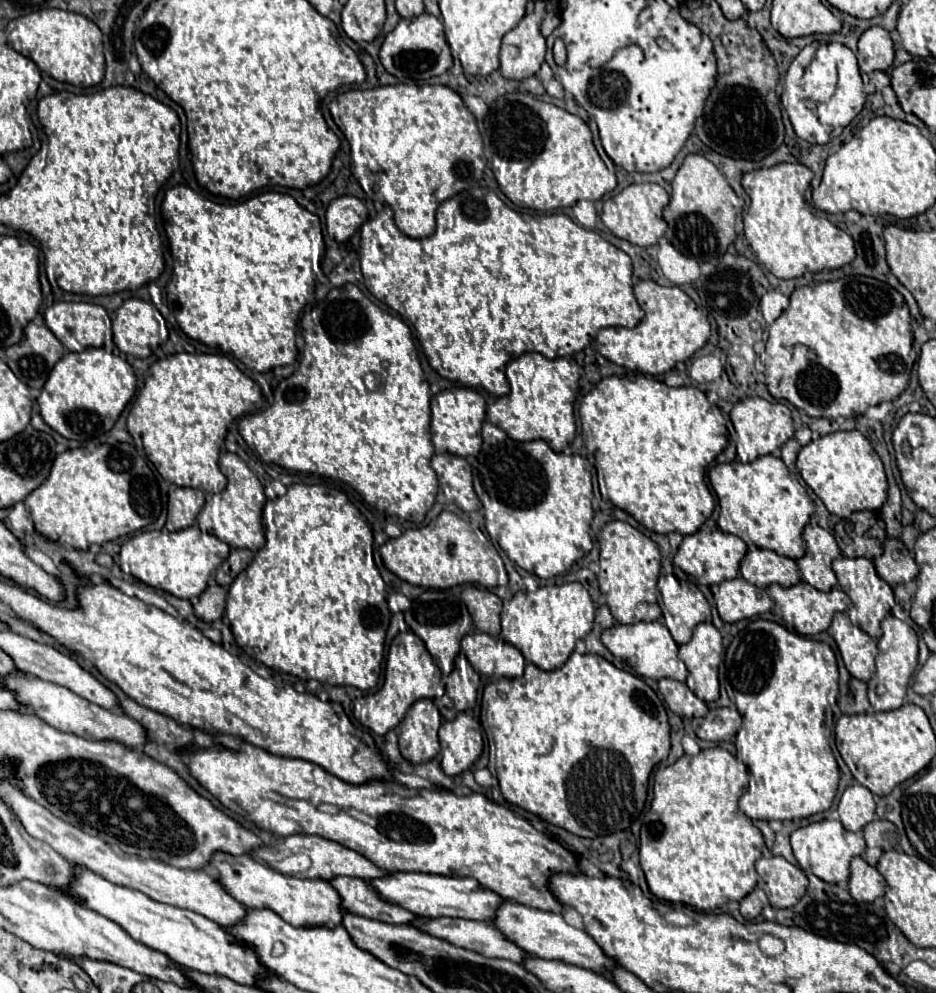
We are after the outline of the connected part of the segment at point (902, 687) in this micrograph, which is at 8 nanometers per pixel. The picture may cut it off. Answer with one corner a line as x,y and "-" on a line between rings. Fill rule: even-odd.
889,615
881,621
881,639
879,639
879,655
875,657
876,671
869,683
869,701
873,705
875,711
893,711
899,709
903,705
905,699
905,691
909,685
909,679
913,675
913,671
917,669
919,663
919,651
917,651
917,633
903,621
899,621
897,617
-
875,685
885,685
887,693
883,697
875,695

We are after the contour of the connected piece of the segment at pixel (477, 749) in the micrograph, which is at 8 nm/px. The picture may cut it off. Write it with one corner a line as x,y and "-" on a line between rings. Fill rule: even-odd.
459,712
453,721
439,727
441,767
447,775
461,775
469,771
483,753
483,735
478,719
469,712

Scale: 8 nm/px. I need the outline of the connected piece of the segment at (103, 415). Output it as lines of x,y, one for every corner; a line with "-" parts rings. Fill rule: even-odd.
89,347
81,353
67,353
57,361
37,403
43,421
59,435
75,441
91,441
115,425
136,390
136,376
127,361
105,349

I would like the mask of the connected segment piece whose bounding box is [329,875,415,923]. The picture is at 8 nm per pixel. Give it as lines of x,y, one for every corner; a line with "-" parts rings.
337,875
333,879
329,879
329,885
335,887
335,891
339,893
341,897
341,907
345,911
353,911
355,915
365,915
367,919
381,919
383,923
409,923
415,919
415,915
411,911
405,911
397,905
391,905
391,903
385,903
377,891
373,891
373,887
369,887
367,881
363,879
357,879
357,877
343,877
343,875

